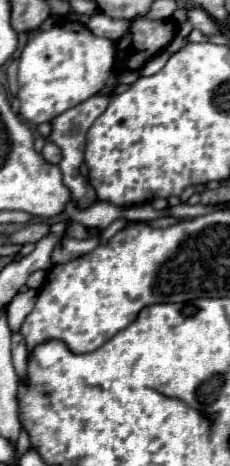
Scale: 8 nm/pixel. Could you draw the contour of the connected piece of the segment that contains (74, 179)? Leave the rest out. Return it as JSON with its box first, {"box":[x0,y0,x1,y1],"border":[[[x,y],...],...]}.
{"box":[45,90,115,206],"border":[[[111,90],[109,94],[93,94],[89,100],[81,102],[79,106],[71,108],[71,110],[67,110],[67,112],[63,112],[63,114],[59,114],[57,118],[51,120],[51,134],[45,138],[47,142],[53,142],[53,144],[57,144],[57,146],[61,148],[63,158],[61,158],[61,162],[59,162],[59,168],[61,168],[61,174],[63,174],[63,182],[65,182],[65,186],[71,190],[73,200],[75,200],[79,206],[89,206],[91,202],[97,200],[93,188],[91,188],[89,184],[85,184],[79,166],[83,164],[85,134],[87,134],[89,126],[91,126],[91,124],[105,112],[105,108],[107,108],[107,104],[109,104],[109,100],[111,100],[113,94],[115,94],[113,90]]]}

